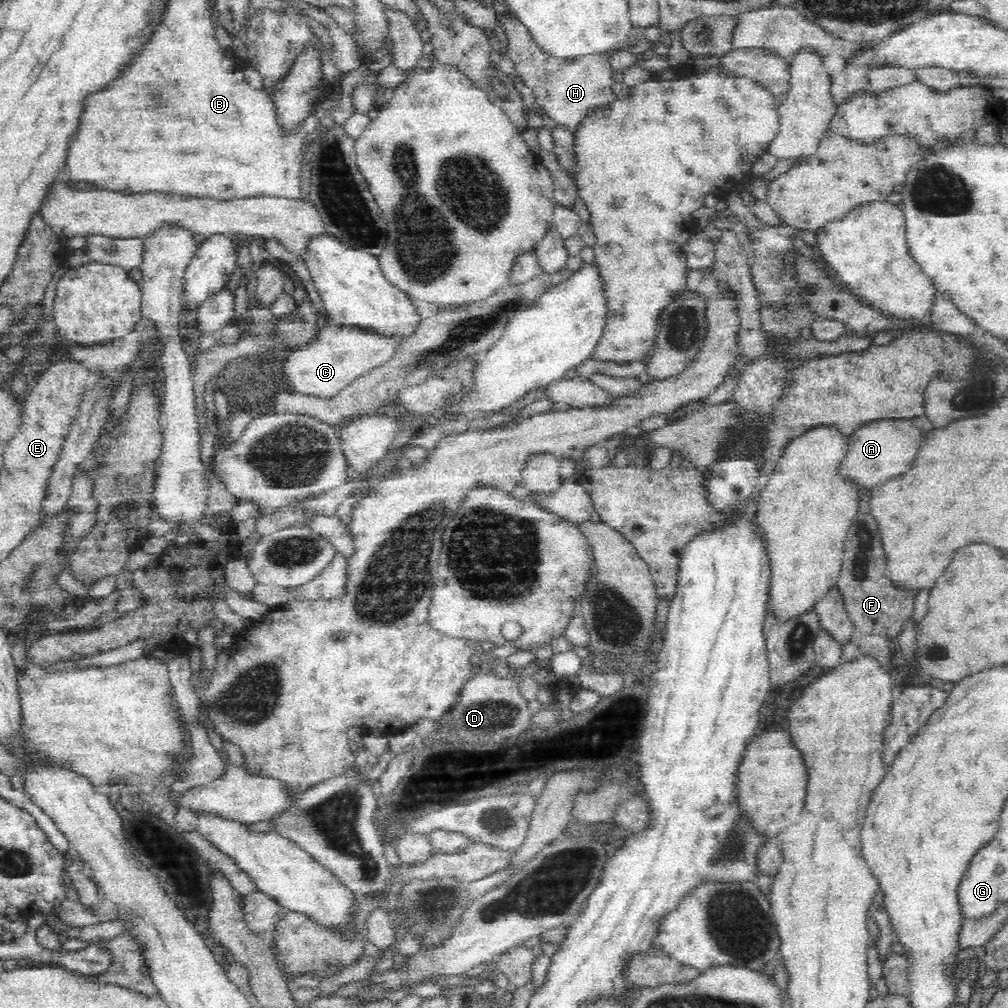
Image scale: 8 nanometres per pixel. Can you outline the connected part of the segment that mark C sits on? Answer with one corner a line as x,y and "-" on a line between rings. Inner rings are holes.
329,323
320,328
317,339
308,346
291,351
281,373
292,393
332,398
362,374
390,360
401,342
396,337
376,335
355,326

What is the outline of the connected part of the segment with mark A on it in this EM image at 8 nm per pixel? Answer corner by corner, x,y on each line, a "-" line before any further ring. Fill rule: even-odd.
911,419
871,421
848,437
847,452
838,473
851,482
874,488
910,470
920,454
922,438
923,432

